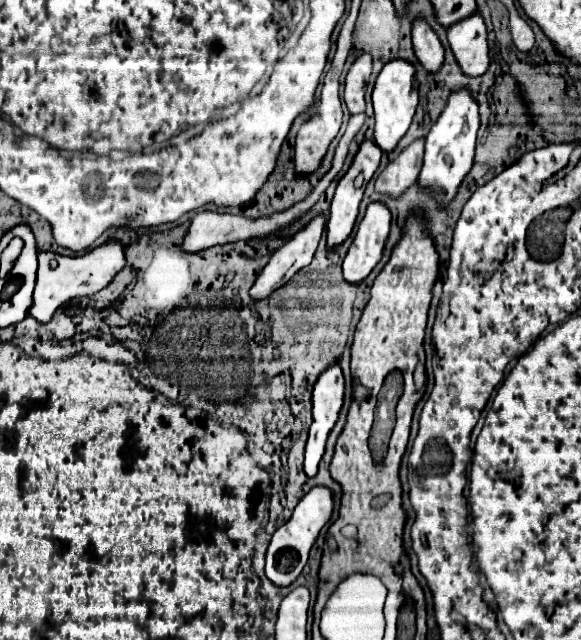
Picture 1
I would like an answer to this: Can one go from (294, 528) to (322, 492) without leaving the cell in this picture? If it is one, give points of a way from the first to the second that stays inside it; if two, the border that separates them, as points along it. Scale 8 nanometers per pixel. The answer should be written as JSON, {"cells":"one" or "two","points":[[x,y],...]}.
{"cells":"one","points":[[313,511]]}

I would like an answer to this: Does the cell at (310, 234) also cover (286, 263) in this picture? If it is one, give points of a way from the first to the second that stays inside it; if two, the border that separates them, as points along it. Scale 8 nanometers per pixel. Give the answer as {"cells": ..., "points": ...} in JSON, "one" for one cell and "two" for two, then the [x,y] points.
{"cells":"one","points":[[286,261]]}

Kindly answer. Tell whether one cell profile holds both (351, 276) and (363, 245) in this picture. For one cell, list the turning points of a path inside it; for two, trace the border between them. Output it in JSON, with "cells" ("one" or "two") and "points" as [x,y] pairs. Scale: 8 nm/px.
{"cells":"one","points":[[359,262]]}

